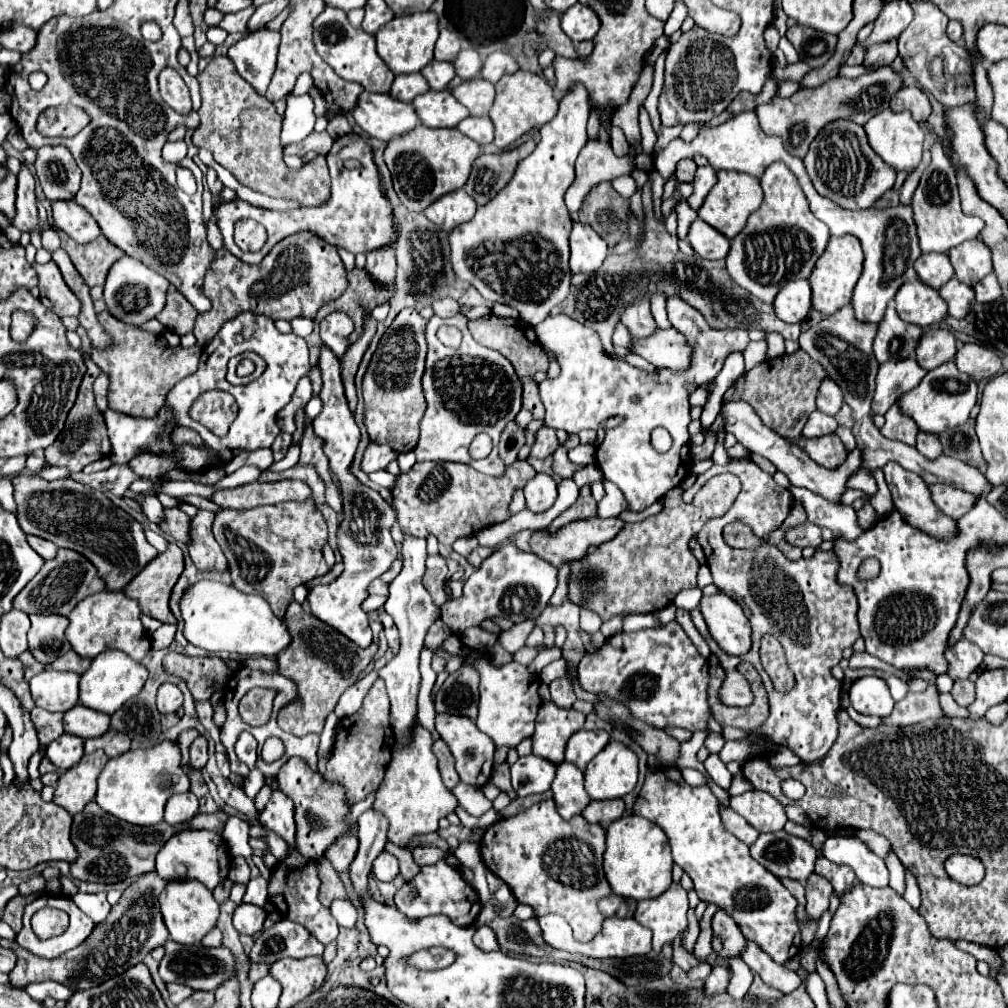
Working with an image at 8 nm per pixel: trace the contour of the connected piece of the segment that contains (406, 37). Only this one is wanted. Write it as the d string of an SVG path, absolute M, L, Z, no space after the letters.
M433 11L395 17L389 23L385 23L385 27L381 27L381 31L377 31L377 35L375 35L377 53L381 55L381 59L389 65L389 69L395 75L417 73L433 59L433 47L435 47L437 35L439 35L437 15L433 15Z

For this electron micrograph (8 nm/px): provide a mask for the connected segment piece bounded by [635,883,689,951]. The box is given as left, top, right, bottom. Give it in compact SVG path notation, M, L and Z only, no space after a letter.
M673 883L663 895L659 895L657 899L649 899L649 901L639 901L637 911L635 911L635 919L649 927L653 931L653 951L661 951L661 947L665 943L671 943L677 935L681 935L687 929L687 891L679 885Z

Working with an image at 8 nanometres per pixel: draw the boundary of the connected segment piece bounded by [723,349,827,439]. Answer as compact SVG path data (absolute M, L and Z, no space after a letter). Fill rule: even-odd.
M799 349L793 355L775 357L753 367L725 391L723 399L749 401L755 407L755 413L761 417L761 421L767 427L771 427L785 439L799 439L803 425L807 423L809 415L817 409L815 397L825 377L827 377L827 371L821 367L821 363L813 361L805 351Z

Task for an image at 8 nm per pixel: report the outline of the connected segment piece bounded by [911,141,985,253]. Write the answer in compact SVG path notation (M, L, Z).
M937 141L933 145L931 155L933 155L933 161L921 175L921 181L919 181L919 187L913 195L911 207L913 207L913 219L915 219L915 225L917 225L921 251L923 253L931 253L931 251L947 253L951 247L957 247L963 241L975 239L981 233L985 223L979 217L971 217L971 215L965 215L961 211L957 179L955 179L955 173L953 173L953 167L951 167L949 159L943 153L941 141Z

